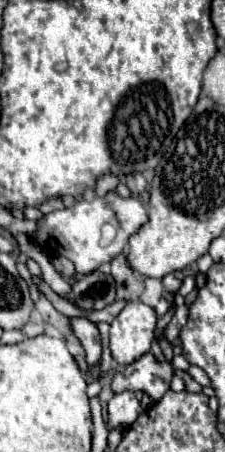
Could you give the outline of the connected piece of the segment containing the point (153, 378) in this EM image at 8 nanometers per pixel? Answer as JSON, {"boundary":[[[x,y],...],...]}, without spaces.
{"boundary":[[[152,352],[144,354],[130,366],[126,366],[124,372],[114,374],[112,378],[112,392],[144,392],[154,402],[158,402],[166,390],[170,388],[170,380],[174,376],[172,362],[168,360],[156,360]]]}

